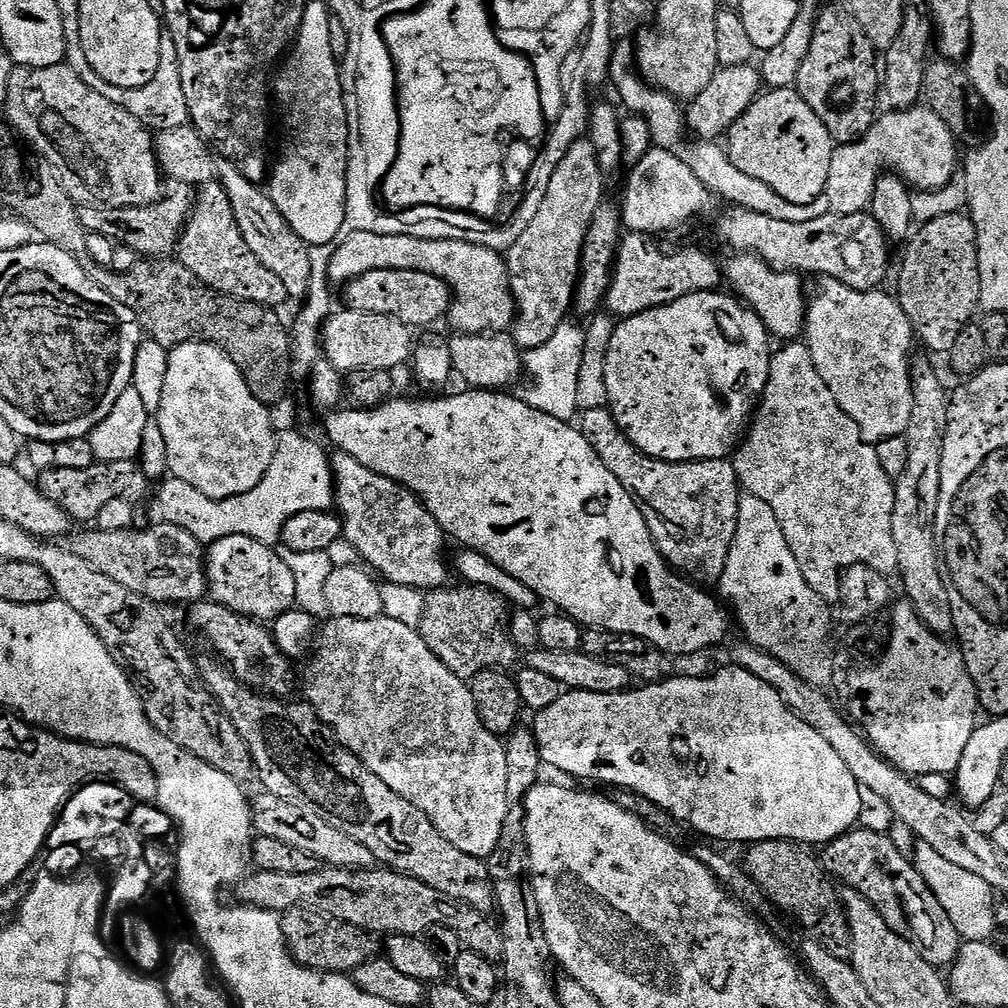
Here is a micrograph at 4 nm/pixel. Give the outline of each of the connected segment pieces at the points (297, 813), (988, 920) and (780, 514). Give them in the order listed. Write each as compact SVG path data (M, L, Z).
M260 796L251 801L252 822L255 831L266 838L278 838L278 842L290 842L290 846L299 846L302 850L310 850L310 854L317 856L321 865L329 868L345 868L351 872L367 872L377 867L378 861L362 842L354 842L350 834L338 830L316 805L301 802L296 798L284 796Z
M916 840L914 863L919 874L926 880L927 886L934 892L934 897L942 902L942 907L954 922L961 941L987 940L991 941L992 931L996 928L996 899L997 893L978 874L969 874L959 866L954 866L942 854L938 854L927 842Z
M788 342L783 347L772 357L764 393L732 465L741 489L747 495L762 498L774 510L774 518L778 518L778 526L782 526L794 558L798 558L802 578L810 582L810 590L823 600L836 602L840 599L840 576L848 567L865 564L885 574L897 571L898 546L894 546L892 529L896 485L893 477L888 477L877 449L866 443L854 418L838 406L830 386L822 382L807 343Z

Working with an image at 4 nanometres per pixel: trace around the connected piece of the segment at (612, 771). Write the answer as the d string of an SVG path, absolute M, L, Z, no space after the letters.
M727 666L717 676L681 676L676 674L671 679L659 682L648 682L639 688L633 687L627 692L614 694L594 694L593 692L578 692L568 690L561 695L552 706L535 713L534 731L540 759L545 765L557 768L568 776L577 776L580 780L597 780L600 784L613 784L616 790L627 790L644 796L654 802L664 812L669 812L681 825L693 828L704 836L709 836L709 841L737 840L743 846L751 845L758 840L790 840L801 846L824 846L837 837L847 834L859 822L862 812L863 791L854 774L847 769L835 749L827 743L826 738L818 730L808 726L798 714L792 712L786 702L782 702L781 695L774 687L762 682L748 670L735 666Z

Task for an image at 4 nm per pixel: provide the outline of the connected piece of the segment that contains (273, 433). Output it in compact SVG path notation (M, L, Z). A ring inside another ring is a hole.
M199 342L183 344L171 349L167 356L168 365L164 368L164 385L160 388L160 436L164 439L165 450L168 451L168 468L170 470L168 472L173 477L190 483L194 489L201 491L211 500L234 498L236 495L246 494L248 491L254 490L262 482L266 472L270 470L271 460L274 458L276 450L278 428L272 425L272 416L268 413L271 412L269 405L258 402L258 398L254 398L246 378L238 370L236 363L215 344L201 344Z

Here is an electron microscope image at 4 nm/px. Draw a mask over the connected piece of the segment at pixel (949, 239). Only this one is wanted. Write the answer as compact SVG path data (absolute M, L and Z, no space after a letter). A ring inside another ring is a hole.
M961 211L921 223L906 247L900 264L900 305L910 318L915 339L932 352L948 354L980 308L978 246L972 217Z

